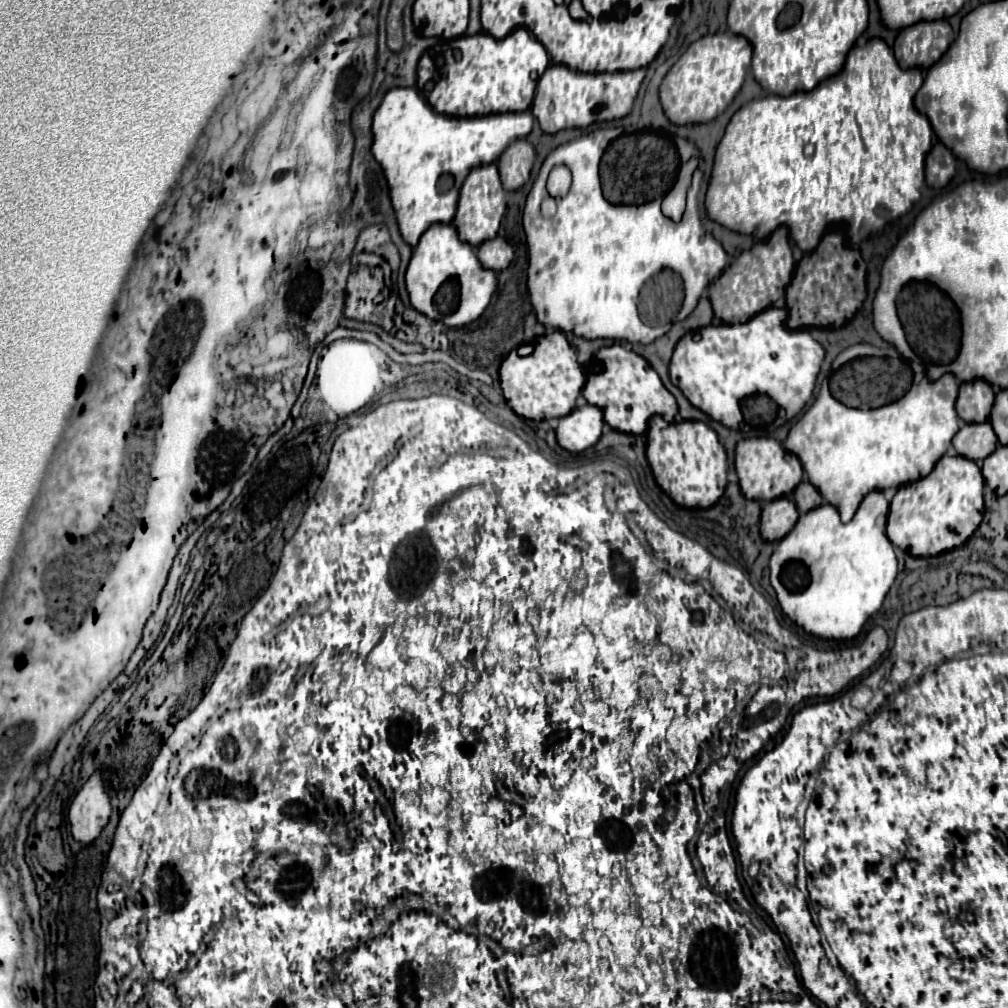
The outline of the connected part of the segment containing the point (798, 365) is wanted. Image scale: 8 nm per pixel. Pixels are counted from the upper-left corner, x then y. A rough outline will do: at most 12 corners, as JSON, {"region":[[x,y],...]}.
{"region":[[786,310],[682,336],[670,380],[728,428],[768,392],[796,416],[824,348]]}

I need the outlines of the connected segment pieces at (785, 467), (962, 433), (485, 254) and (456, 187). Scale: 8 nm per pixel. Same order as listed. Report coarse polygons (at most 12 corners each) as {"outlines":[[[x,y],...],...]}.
{"outlines":[[[774,438],[736,446],[746,498],[788,496],[802,480],[800,460]],[[990,422],[964,424],[952,444],[978,464],[998,448]],[[504,238],[480,244],[486,268],[500,272],[512,262],[514,248]],[[416,88],[374,116],[402,238],[452,222],[466,174],[532,112],[442,116]]]}

